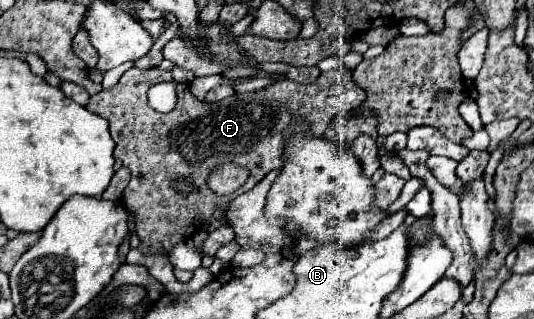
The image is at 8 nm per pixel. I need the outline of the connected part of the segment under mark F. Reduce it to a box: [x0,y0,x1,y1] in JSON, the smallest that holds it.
[88,67,366,255]

